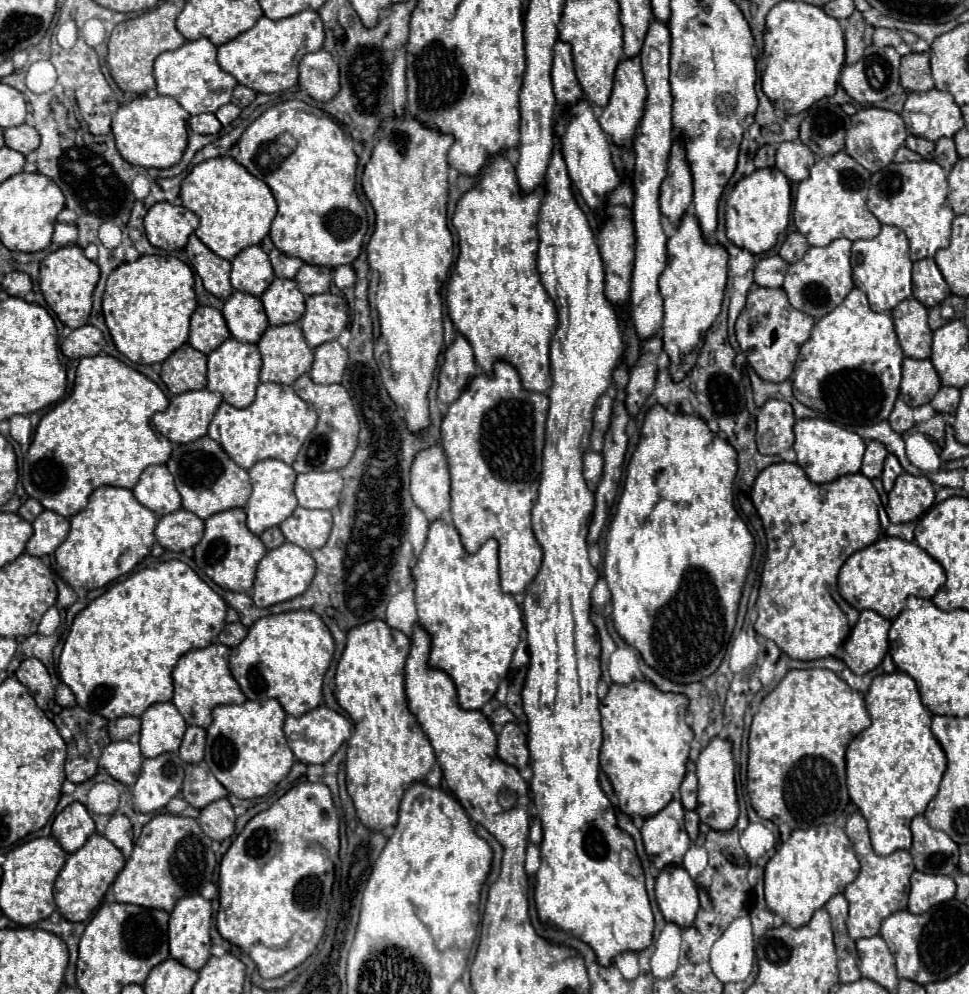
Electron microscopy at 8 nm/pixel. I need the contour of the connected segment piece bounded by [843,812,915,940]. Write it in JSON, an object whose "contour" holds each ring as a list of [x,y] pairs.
{"contour":[[[853,812],[847,818],[845,826],[847,836],[853,840],[857,860],[861,864],[859,876],[845,888],[845,898],[849,902],[849,918],[847,918],[847,930],[853,940],[869,938],[879,932],[881,920],[885,920],[889,914],[905,910],[907,908],[907,896],[909,896],[909,878],[915,870],[913,858],[907,850],[895,850],[889,856],[877,856],[869,842],[867,822],[859,812]]]}

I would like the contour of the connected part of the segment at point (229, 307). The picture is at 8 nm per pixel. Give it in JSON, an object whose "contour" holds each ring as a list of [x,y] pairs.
{"contour":[[[233,292],[225,300],[223,316],[231,336],[239,342],[255,344],[269,326],[261,300],[245,292]]]}

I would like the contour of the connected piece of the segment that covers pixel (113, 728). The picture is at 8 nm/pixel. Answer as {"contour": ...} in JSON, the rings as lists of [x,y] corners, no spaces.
{"contour":[[[123,716],[109,722],[109,736],[111,740],[129,740],[139,742],[139,728],[141,720],[135,716]]]}

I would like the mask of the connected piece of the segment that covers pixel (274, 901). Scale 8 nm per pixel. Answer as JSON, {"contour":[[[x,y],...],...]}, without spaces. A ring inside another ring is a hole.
{"contour":[[[301,782],[273,806],[253,816],[225,852],[219,870],[221,908],[217,914],[217,930],[225,940],[251,956],[263,978],[283,976],[305,962],[317,948],[325,930],[327,902],[339,849],[339,816],[329,788],[321,782]]]}

